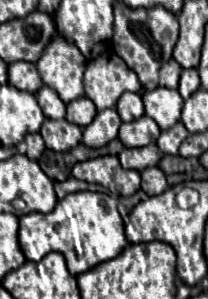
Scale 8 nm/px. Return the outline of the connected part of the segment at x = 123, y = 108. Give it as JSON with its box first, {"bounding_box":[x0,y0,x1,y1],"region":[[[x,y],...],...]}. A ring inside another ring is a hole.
{"bounding_box":[116,92,144,122],"region":[[[128,92],[128,94],[122,94],[118,104],[116,104],[116,110],[122,118],[122,122],[132,122],[132,120],[138,120],[144,116],[144,104],[142,104],[142,96],[140,94],[134,94],[134,92]]]}

